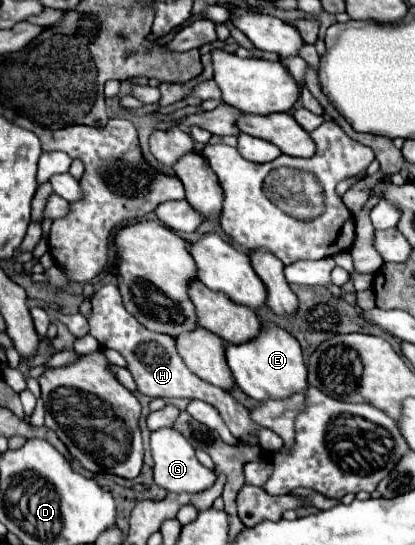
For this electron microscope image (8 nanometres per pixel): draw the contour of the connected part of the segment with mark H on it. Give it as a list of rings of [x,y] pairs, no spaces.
[[[106,284],[94,294],[92,312],[88,316],[88,334],[94,336],[102,348],[114,348],[126,358],[128,370],[132,372],[132,376],[138,384],[138,390],[142,394],[152,396],[152,398],[198,398],[198,400],[204,400],[204,402],[212,404],[214,408],[218,408],[218,412],[224,418],[228,430],[236,438],[240,438],[248,432],[254,432],[260,446],[266,451],[276,452],[283,446],[283,440],[277,434],[254,426],[254,422],[248,416],[248,410],[238,400],[234,400],[228,390],[222,390],[222,388],[218,388],[210,382],[200,380],[196,374],[192,374],[186,368],[186,364],[182,362],[182,358],[178,356],[178,352],[174,348],[174,340],[170,336],[144,328],[124,308],[120,292],[114,284]]]

